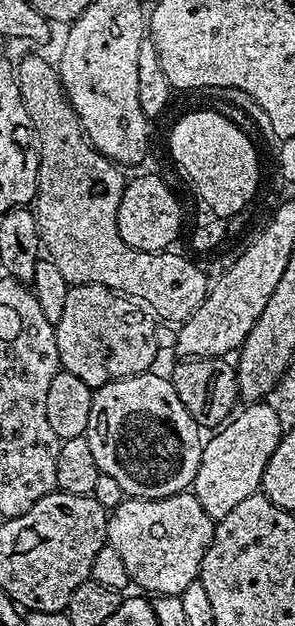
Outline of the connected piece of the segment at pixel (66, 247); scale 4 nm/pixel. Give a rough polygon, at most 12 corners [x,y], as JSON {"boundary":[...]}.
{"boundary":[[17,60],[36,218],[71,285],[185,321],[208,279],[120,237],[127,180],[86,138],[53,62]]}

